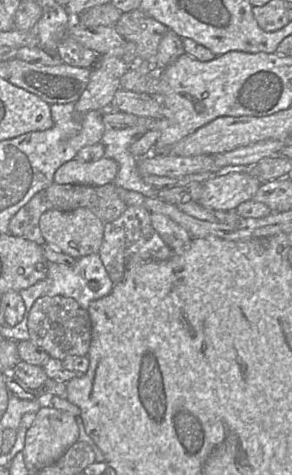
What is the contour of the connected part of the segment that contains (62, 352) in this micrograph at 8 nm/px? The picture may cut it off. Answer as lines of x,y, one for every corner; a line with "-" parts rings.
61,295
38,298
28,316
29,340
43,348
51,358
64,360
68,356
88,354
92,325
88,311
73,298

